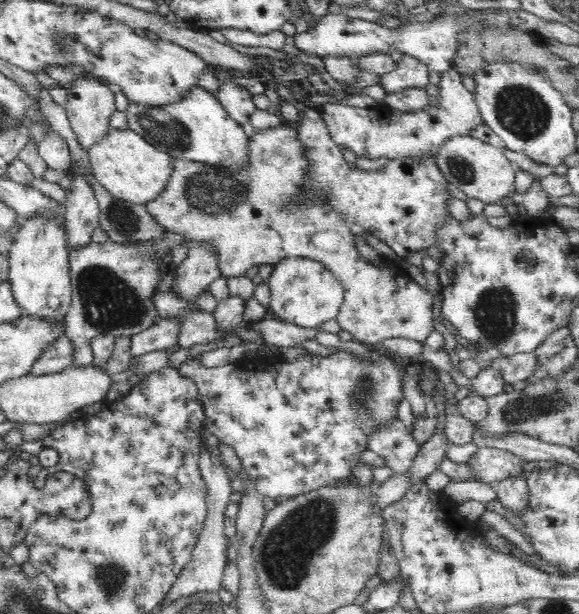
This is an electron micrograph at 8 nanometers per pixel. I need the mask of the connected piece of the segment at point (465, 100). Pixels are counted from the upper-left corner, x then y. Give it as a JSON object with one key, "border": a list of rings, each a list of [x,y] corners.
{"border":[[[453,68],[441,74],[439,107],[428,105],[423,111],[413,113],[394,112],[384,104],[360,108],[328,102],[312,107],[326,121],[332,138],[342,149],[351,149],[357,157],[368,159],[398,159],[418,154],[437,152],[442,140],[454,134],[469,134],[469,130],[483,122],[475,93],[462,82],[462,75]]]}

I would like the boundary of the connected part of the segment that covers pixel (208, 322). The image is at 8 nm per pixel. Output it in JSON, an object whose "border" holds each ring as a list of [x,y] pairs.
{"border":[[[206,311],[185,312],[183,325],[181,328],[181,345],[193,345],[208,343],[216,336],[216,325],[214,325],[214,315]]]}

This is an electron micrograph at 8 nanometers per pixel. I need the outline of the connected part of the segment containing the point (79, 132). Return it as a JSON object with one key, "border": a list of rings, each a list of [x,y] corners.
{"border":[[[78,78],[72,83],[72,87],[67,90],[67,117],[78,143],[87,151],[94,144],[98,144],[107,134],[111,127],[111,116],[117,111],[114,103],[114,93],[108,89],[107,85],[100,83],[94,78]]]}

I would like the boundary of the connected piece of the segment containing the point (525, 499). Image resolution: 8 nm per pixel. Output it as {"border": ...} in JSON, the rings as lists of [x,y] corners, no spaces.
{"border":[[[524,477],[507,478],[503,481],[494,482],[497,500],[502,506],[517,516],[531,513],[532,500],[530,488]]]}

